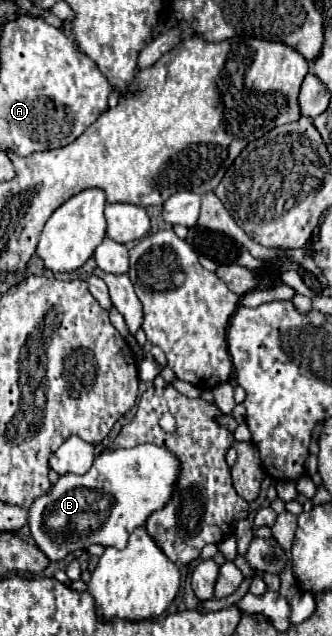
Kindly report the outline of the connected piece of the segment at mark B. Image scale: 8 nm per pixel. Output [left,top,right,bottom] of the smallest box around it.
[29,445,179,561]

